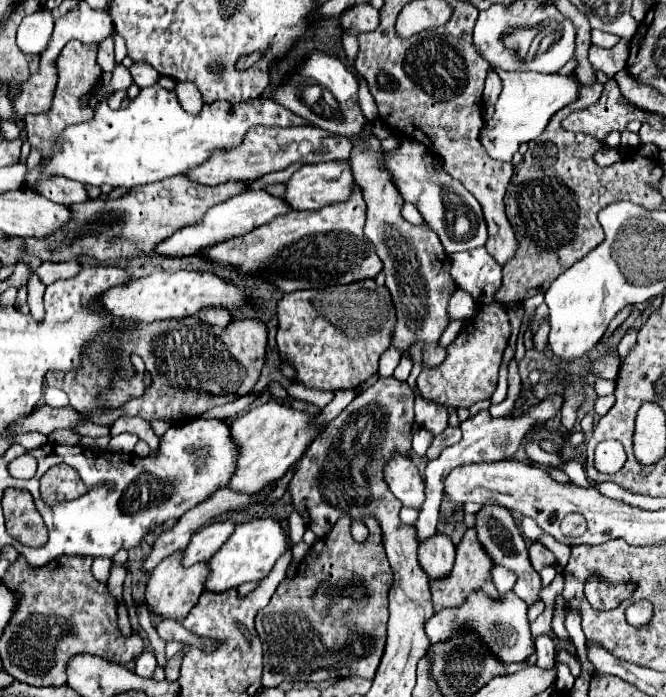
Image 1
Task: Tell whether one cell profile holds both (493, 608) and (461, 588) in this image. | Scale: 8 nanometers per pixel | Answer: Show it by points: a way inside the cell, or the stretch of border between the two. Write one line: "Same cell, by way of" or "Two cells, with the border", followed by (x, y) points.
Two cells, with the border (435, 612), (447, 608), (460, 608), (466, 603), (468, 595), (477, 590), (485, 591), (486, 595), (489, 595), (492, 599), (499, 599), (501, 595)

